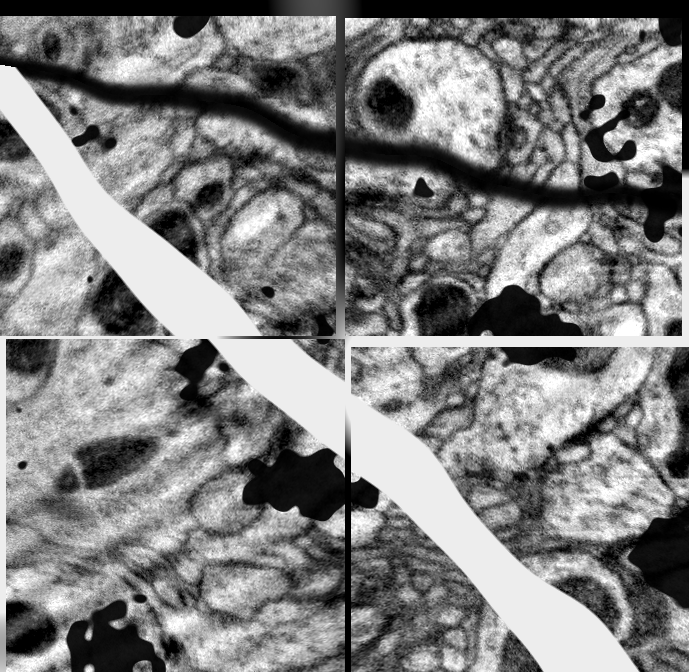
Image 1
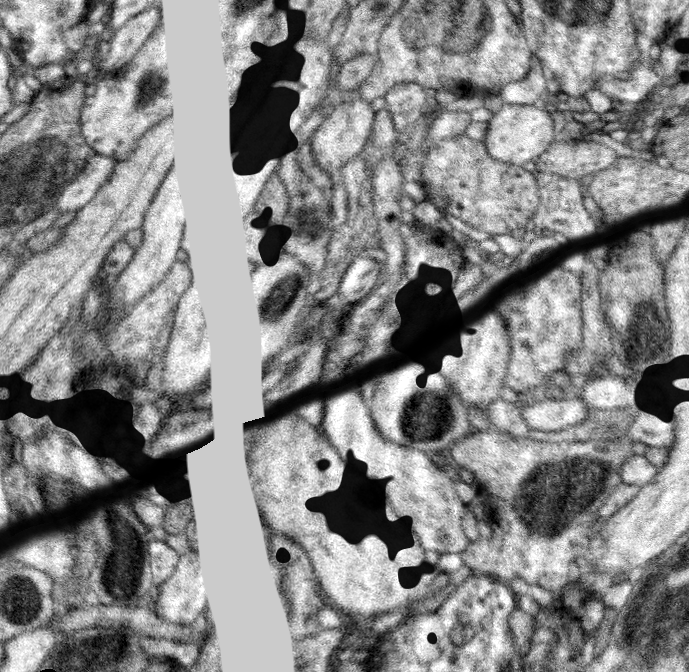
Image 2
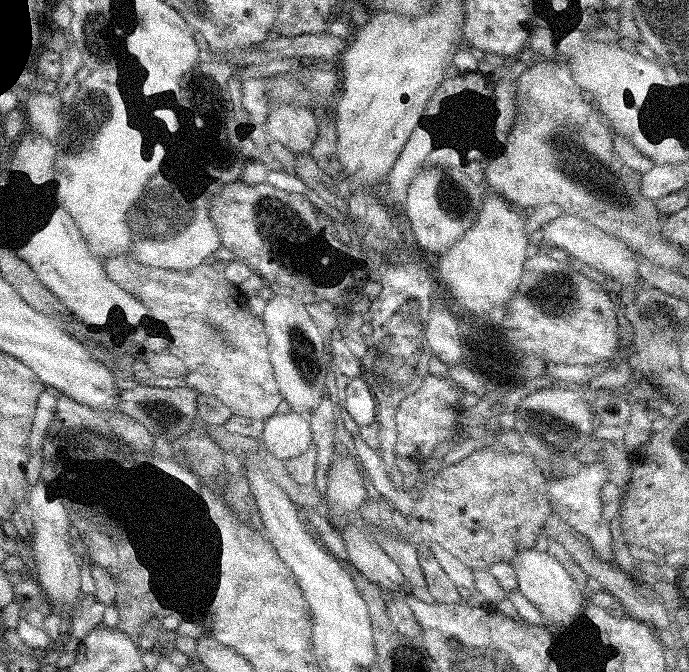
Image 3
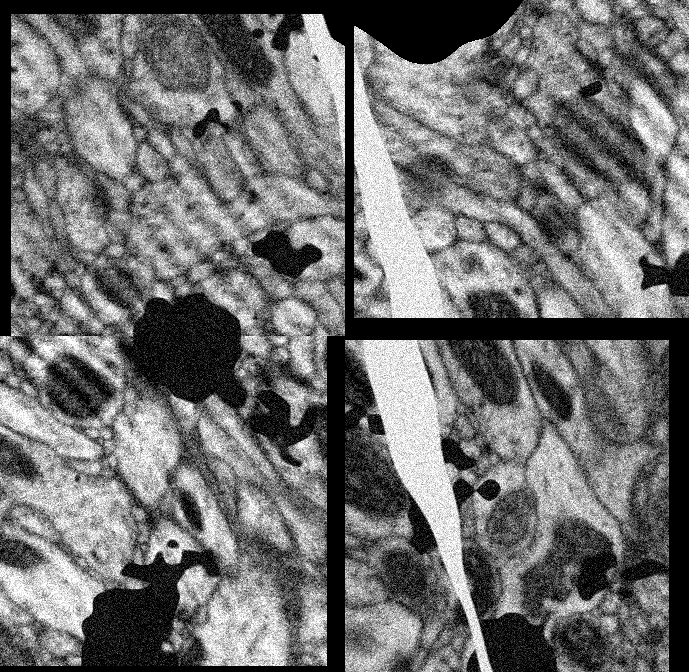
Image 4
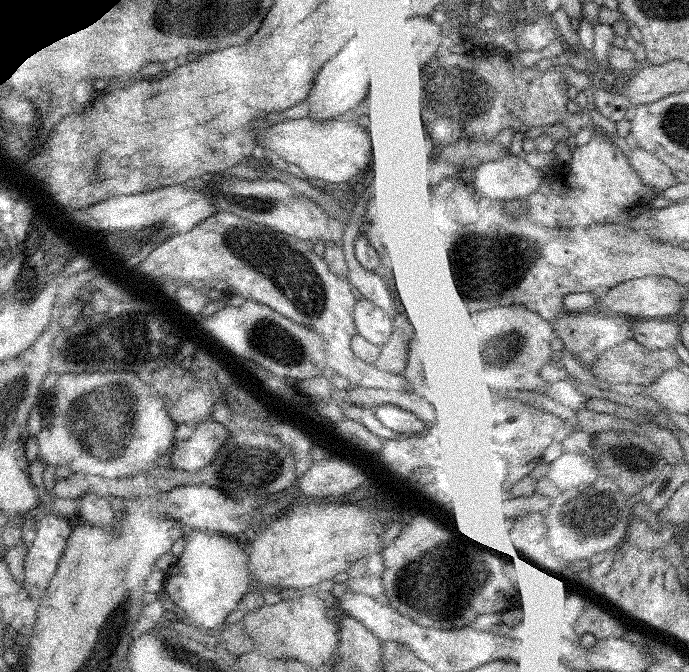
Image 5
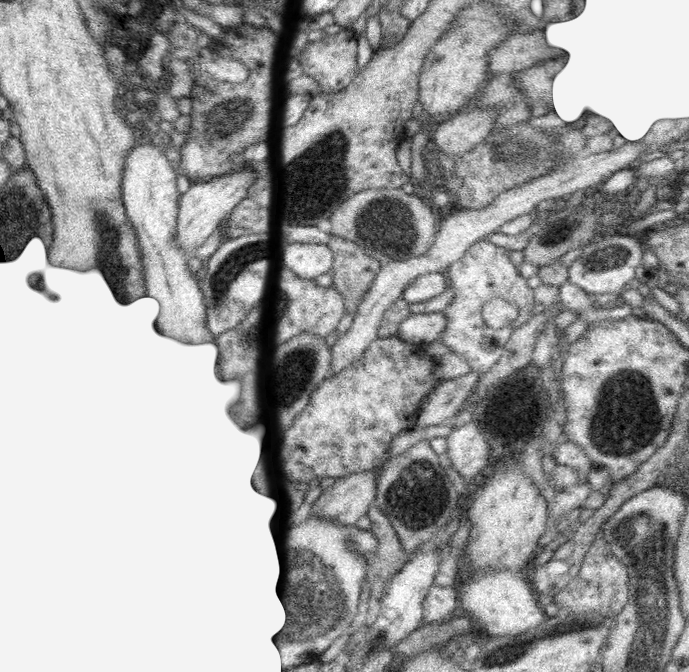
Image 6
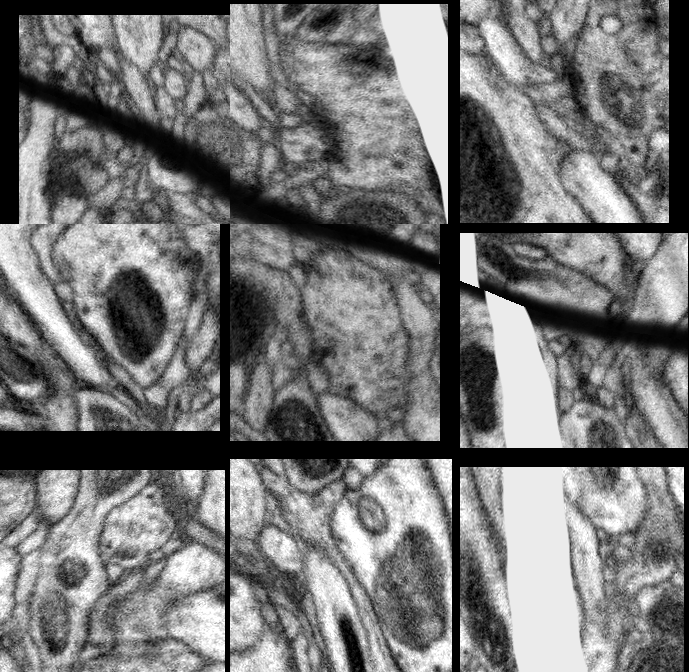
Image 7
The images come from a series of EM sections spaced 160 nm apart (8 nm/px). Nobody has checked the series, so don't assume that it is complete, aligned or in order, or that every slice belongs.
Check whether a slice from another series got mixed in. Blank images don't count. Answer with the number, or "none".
1

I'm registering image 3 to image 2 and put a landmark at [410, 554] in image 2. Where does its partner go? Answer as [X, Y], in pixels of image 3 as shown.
[417, 77]

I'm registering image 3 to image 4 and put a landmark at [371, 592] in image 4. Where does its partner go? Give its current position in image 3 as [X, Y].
[292, 140]

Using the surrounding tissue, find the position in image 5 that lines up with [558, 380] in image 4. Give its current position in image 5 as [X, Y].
[213, 180]

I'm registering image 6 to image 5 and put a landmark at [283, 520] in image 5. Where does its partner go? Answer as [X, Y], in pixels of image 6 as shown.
[479, 496]

